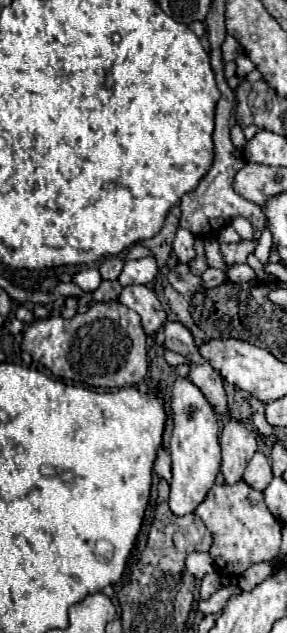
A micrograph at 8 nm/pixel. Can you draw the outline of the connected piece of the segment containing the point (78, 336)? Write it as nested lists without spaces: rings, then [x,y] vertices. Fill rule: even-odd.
[[[114,300],[96,302],[86,314],[76,314],[70,320],[58,316],[34,320],[24,330],[22,348],[54,376],[86,388],[114,390],[142,384],[148,372],[146,334],[140,326],[140,316]]]

